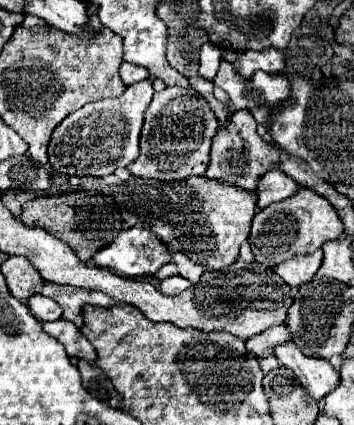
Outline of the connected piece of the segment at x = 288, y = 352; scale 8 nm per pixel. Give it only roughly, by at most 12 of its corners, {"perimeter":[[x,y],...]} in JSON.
{"perimeter":[[292,341],[274,355],[300,385],[324,399],[338,385],[328,359],[306,357]]}

